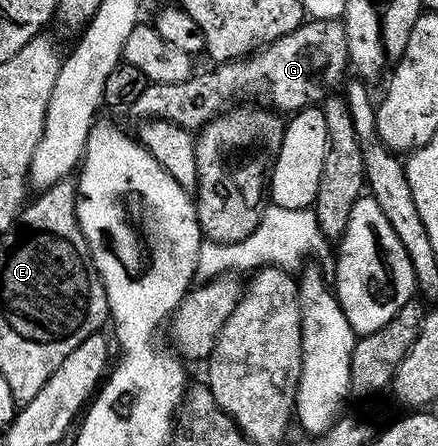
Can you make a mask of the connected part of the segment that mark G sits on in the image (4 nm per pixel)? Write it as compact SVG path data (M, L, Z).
M306 19L302 21L299 27L295 27L295 31L275 39L270 45L256 50L252 55L244 59L226 61L216 67L209 68L213 69L205 69L202 73L201 70L194 72L193 76L179 83L146 84L143 95L139 95L139 99L135 99L135 103L131 107L131 113L134 113L137 119L158 117L159 119L167 119L184 129L197 131L200 130L202 125L206 125L213 120L222 107L228 106L232 102L229 101L232 97L239 96L240 93L245 92L247 89L265 88L265 93L269 96L270 101L268 104L274 110L280 111L285 115L292 115L298 109L308 109L316 106L318 103L324 102L327 94L332 90L329 88L337 80L340 82L346 76L346 74L344 75L345 69L347 73L350 68L345 26L340 20L319 19L315 21Z

